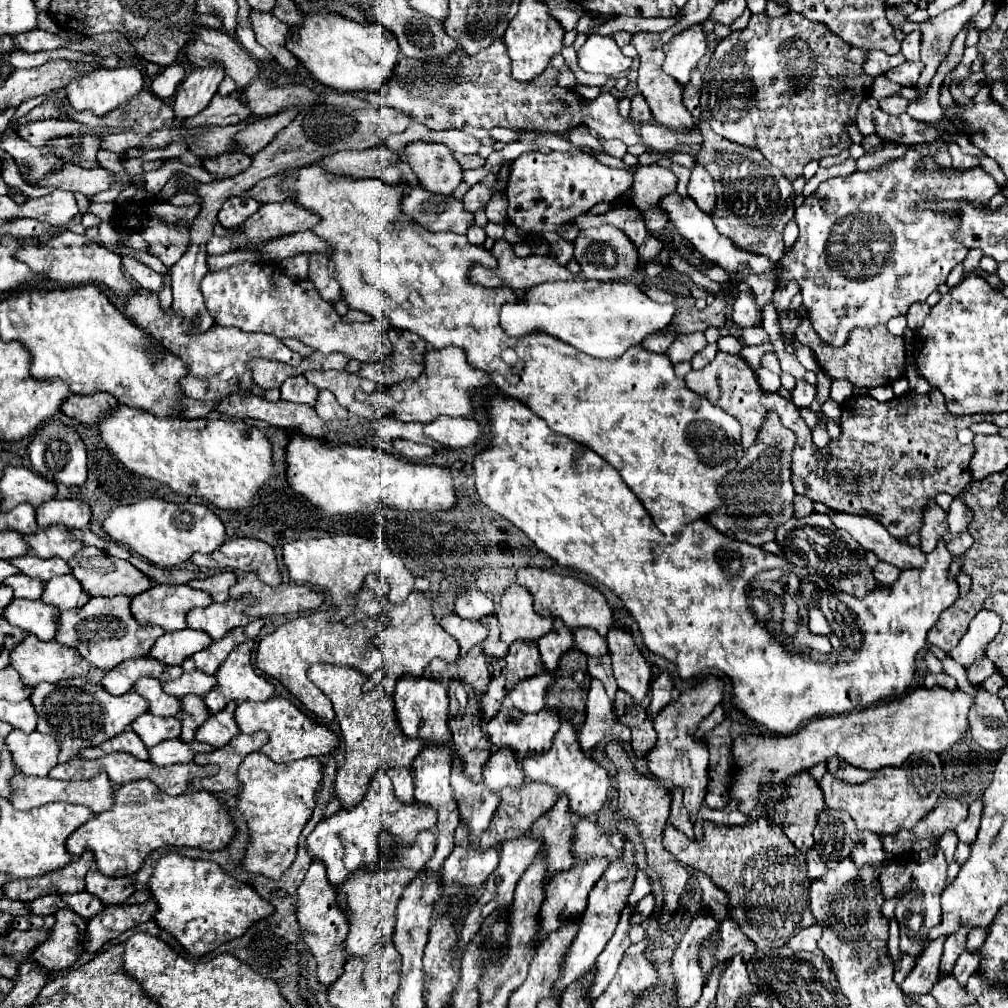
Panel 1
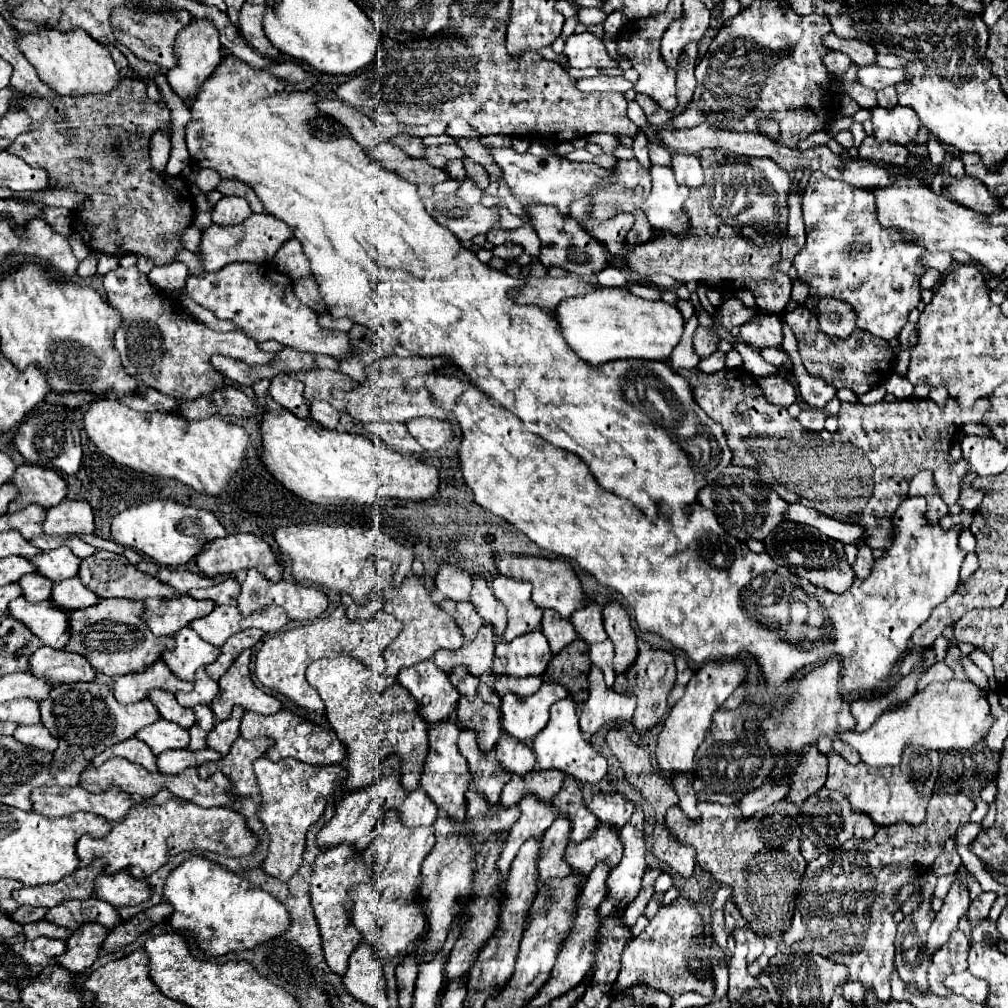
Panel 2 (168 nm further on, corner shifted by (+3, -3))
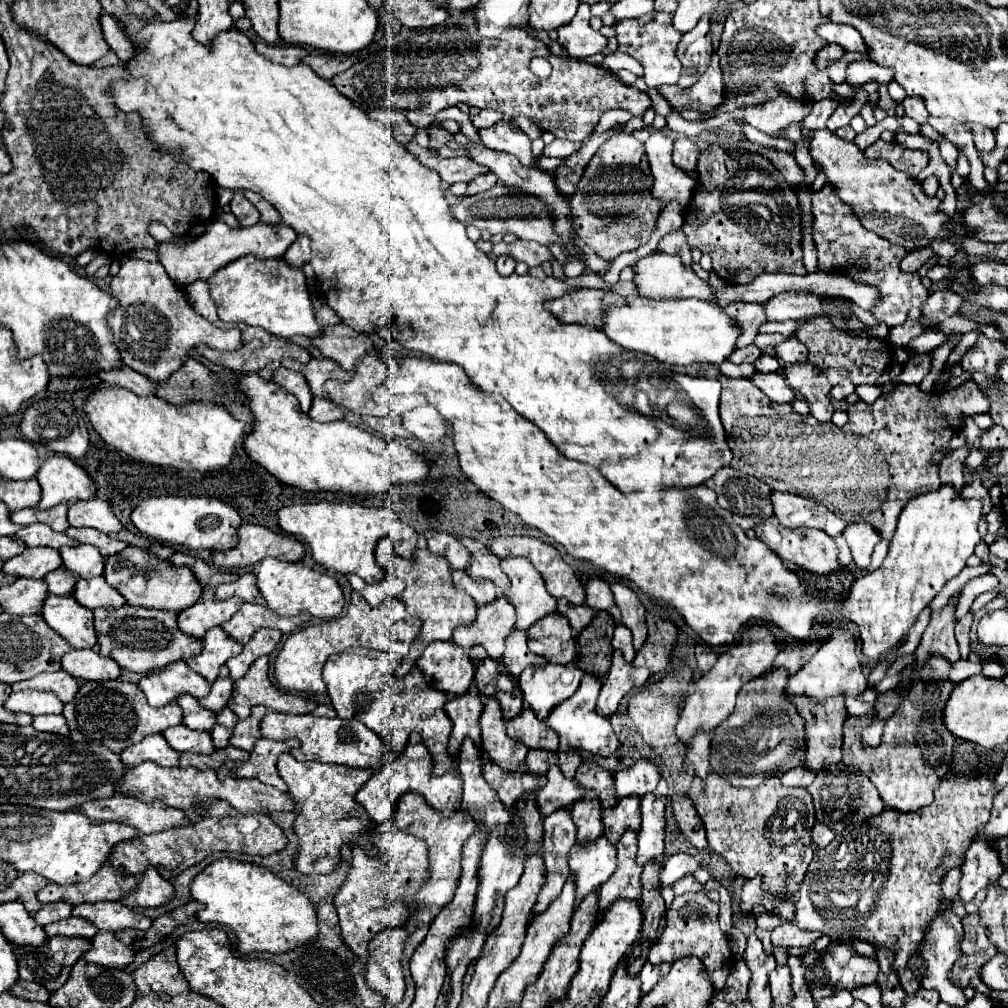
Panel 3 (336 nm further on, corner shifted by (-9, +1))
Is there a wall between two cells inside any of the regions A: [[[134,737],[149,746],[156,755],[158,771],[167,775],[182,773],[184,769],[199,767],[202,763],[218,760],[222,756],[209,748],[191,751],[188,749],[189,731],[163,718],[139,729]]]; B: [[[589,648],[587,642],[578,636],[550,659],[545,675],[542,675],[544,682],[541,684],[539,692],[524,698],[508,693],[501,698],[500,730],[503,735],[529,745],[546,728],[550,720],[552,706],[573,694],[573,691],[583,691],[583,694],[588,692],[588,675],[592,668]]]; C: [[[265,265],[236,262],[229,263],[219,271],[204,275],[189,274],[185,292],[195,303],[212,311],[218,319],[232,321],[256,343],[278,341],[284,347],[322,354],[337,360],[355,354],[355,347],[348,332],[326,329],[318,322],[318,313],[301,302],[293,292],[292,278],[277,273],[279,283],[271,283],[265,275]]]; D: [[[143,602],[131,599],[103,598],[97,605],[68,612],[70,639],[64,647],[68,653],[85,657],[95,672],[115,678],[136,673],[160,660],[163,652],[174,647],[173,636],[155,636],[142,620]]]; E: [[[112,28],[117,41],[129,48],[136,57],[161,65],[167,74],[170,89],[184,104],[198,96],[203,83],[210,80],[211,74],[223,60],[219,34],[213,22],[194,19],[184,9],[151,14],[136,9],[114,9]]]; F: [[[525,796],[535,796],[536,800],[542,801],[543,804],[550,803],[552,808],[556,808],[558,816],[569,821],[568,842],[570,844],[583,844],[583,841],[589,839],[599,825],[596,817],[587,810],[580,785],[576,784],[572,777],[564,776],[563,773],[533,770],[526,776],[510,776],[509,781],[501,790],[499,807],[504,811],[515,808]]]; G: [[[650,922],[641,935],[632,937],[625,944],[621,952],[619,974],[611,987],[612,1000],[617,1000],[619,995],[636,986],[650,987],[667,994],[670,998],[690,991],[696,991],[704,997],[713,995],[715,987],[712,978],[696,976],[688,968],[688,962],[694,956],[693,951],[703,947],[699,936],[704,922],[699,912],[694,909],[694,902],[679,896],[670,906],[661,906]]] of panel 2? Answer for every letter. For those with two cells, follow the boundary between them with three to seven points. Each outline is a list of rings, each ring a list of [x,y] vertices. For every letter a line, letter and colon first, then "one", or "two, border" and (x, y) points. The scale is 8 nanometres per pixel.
A: two, border (187, 748), (167, 748), (156, 756)
B: two, border (544, 682), (554, 681), (560, 684), (569, 694)
C: one
D: one
E: two, border (193, 17), (192, 21), (177, 36), (174, 47), (177, 54), (177, 63), (165, 71)
F: two, border (565, 776), (563, 785), (550, 799), (550, 802)
G: one

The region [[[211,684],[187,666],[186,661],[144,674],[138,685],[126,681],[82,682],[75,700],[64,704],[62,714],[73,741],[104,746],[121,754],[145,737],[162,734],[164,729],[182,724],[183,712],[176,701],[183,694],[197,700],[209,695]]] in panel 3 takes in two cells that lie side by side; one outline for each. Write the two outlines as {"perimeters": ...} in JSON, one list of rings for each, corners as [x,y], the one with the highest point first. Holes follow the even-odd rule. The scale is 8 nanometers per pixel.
{"perimeters":[[[[179,661],[167,665],[164,669],[144,674],[138,685],[146,695],[148,704],[155,708],[170,705],[178,701],[183,694],[201,700],[209,695],[211,689],[211,684],[190,669],[186,661]]],[[[126,681],[82,682],[75,700],[64,704],[62,714],[73,741],[104,746],[121,754],[145,737],[162,734],[164,729],[182,724],[183,712],[176,702],[155,708],[148,704],[139,685]]]]}

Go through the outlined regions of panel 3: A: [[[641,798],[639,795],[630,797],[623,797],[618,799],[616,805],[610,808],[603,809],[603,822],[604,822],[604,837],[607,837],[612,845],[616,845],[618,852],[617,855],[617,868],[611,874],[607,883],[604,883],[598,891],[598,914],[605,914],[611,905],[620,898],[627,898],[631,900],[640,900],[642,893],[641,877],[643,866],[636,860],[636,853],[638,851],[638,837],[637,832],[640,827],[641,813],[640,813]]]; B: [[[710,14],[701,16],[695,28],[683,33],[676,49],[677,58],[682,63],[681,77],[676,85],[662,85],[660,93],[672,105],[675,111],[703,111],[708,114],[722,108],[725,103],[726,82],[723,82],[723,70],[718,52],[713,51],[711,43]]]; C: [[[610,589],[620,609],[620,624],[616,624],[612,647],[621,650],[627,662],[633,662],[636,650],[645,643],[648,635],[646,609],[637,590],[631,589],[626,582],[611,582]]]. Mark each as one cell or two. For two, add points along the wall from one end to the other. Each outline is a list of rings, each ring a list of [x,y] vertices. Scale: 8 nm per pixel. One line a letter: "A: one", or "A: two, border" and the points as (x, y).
A: two, border (637, 830), (629, 827), (616, 844)
B: two, border (714, 52), (710, 56), (707, 68), (693, 83), (685, 87), (678, 84)
C: two, border (620, 624), (622, 623), (630, 631), (632, 645), (635, 650)

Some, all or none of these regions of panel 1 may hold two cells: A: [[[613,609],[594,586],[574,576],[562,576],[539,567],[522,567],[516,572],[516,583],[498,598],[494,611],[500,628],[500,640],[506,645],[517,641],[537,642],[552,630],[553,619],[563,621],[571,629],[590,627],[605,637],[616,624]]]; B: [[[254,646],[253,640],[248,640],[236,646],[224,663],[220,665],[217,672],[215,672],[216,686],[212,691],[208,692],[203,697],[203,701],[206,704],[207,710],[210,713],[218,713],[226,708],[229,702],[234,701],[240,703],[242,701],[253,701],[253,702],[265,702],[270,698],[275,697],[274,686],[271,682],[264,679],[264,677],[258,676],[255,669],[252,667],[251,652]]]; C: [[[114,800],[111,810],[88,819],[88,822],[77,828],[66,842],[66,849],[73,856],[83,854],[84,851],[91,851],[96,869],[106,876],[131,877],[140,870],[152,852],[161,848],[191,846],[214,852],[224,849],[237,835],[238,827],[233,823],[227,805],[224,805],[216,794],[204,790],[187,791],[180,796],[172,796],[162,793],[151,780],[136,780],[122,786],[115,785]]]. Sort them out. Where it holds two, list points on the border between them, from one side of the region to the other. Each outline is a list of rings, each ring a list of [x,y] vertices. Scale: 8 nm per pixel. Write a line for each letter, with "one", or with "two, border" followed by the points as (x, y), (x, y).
A: two, border (516, 583), (520, 583), (527, 589), (532, 597), (533, 608), (537, 613), (553, 618)
B: one
C: one

